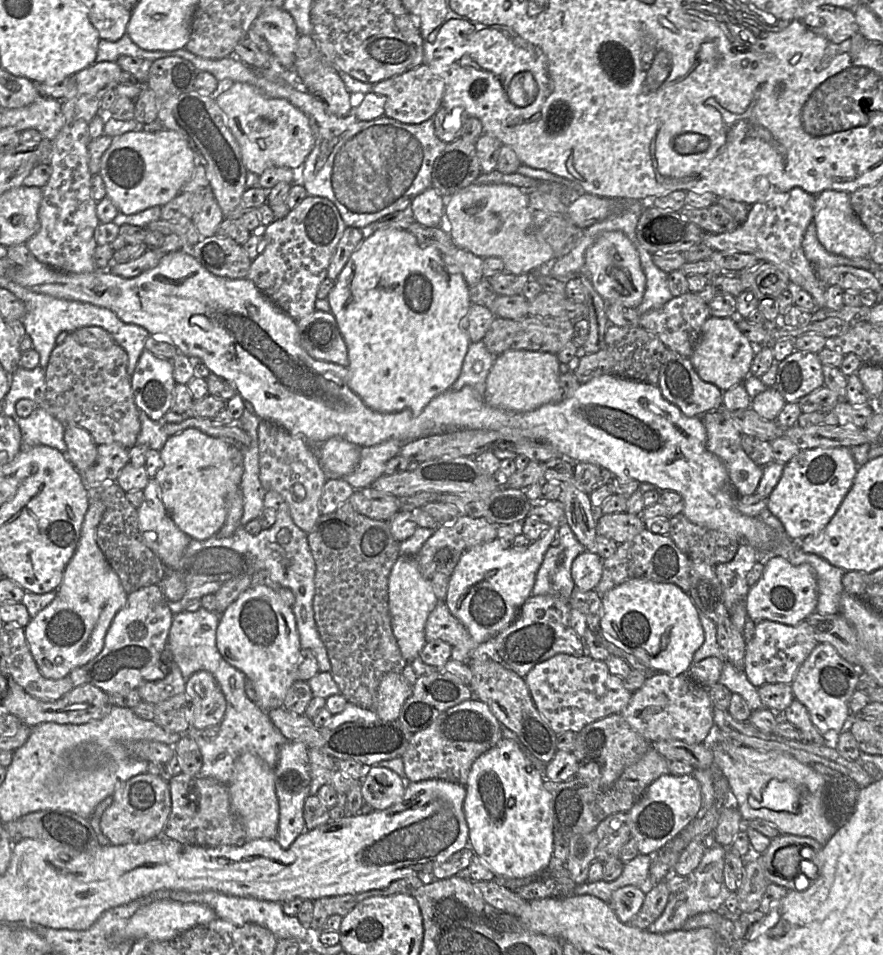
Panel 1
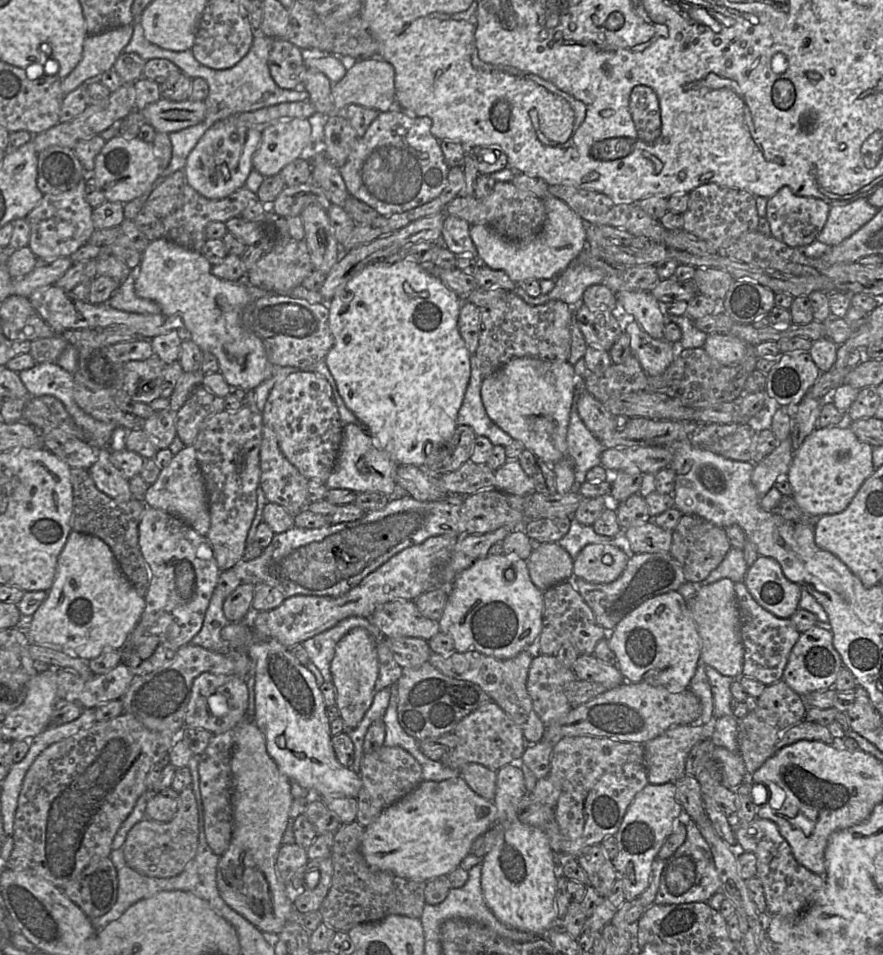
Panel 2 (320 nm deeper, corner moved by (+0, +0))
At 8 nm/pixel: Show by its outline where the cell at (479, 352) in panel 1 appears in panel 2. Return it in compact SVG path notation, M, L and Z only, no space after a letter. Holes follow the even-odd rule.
M475 354L470 355L470 378L457 413L458 425L473 429L476 436L488 438L493 446L508 446L513 438L500 429L487 415L481 399L483 375Z

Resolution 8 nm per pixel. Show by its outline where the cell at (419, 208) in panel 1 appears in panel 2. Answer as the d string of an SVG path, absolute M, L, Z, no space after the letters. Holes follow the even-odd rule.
M446 215L440 243L456 256L477 258L477 249L470 237L470 224L452 215Z

